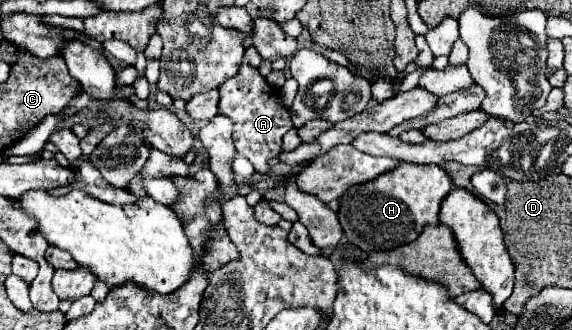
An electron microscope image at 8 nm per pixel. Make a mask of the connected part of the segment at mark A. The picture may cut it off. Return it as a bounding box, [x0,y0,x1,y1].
[218,62,294,174]

